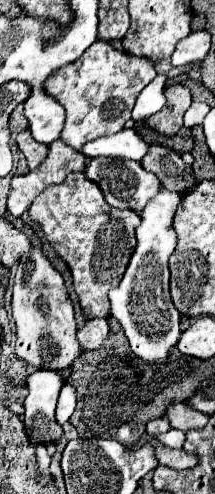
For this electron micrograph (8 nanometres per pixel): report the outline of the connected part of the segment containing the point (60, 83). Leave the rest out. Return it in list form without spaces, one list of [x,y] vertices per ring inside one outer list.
[[[98,40],[84,56],[48,78],[46,92],[66,108],[66,124],[60,138],[80,152],[86,142],[120,132],[126,120],[130,120],[136,96],[150,80],[154,80],[154,76],[156,70],[148,58],[114,50],[108,42]]]

